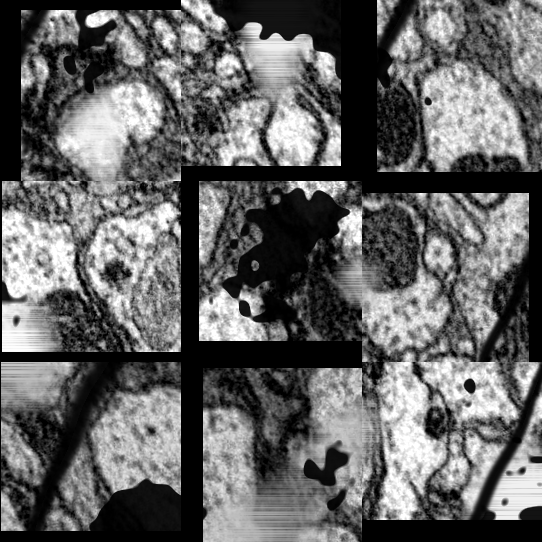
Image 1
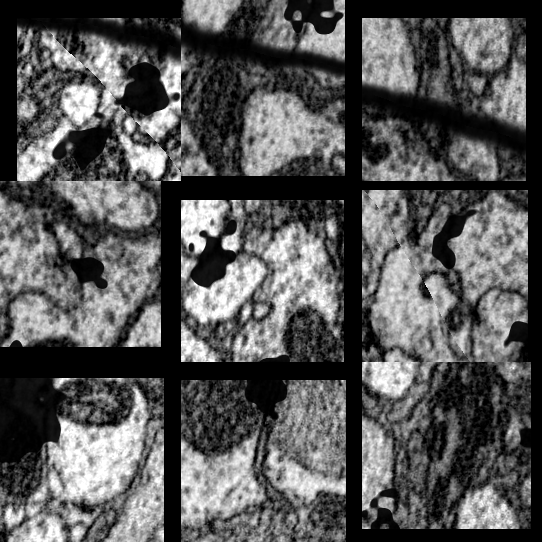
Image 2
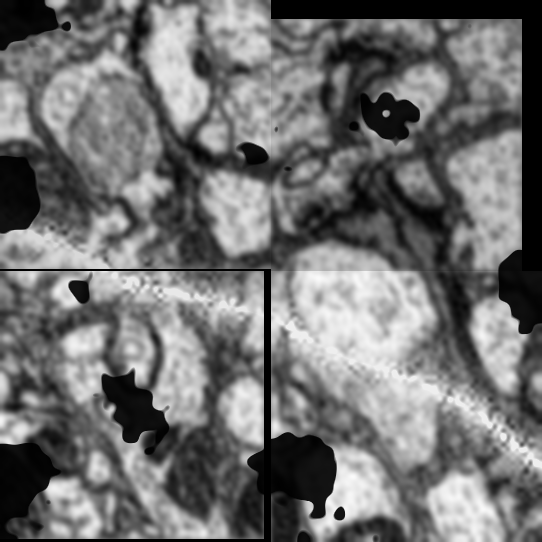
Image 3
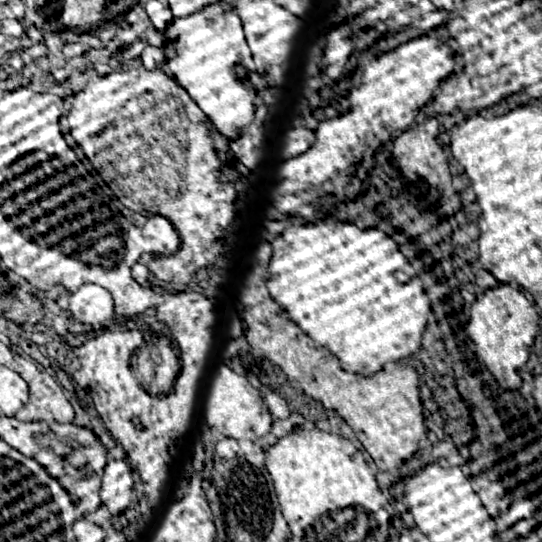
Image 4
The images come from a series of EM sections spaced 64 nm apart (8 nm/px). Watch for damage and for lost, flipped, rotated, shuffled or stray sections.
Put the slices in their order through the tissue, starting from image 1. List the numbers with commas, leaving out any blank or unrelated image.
1, 3, 4, 2

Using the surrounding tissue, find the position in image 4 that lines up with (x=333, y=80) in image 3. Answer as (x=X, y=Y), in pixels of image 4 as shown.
(x=324, y=52)

